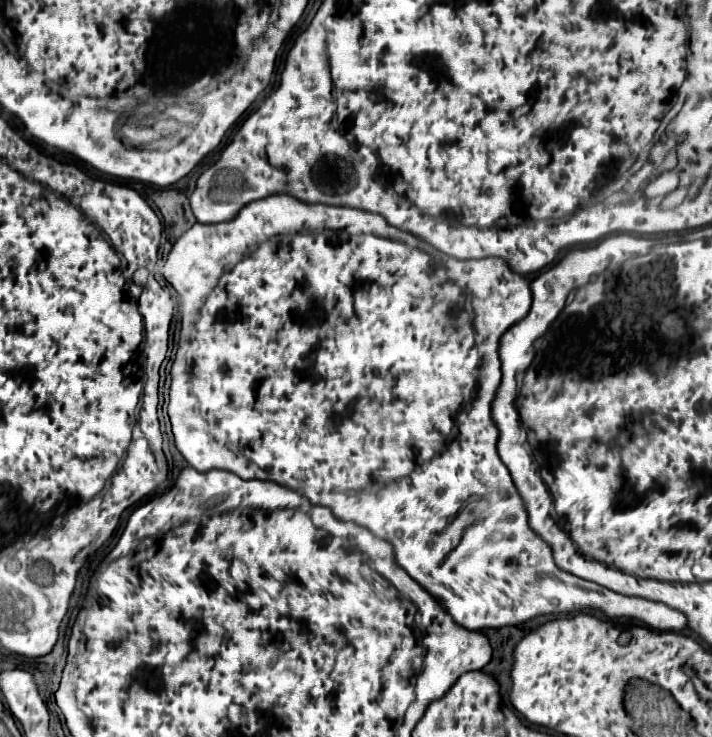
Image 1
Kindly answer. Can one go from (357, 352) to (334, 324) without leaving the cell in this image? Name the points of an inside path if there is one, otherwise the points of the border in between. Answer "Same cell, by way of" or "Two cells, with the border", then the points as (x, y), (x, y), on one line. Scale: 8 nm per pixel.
Same cell, by way of (353, 357)

